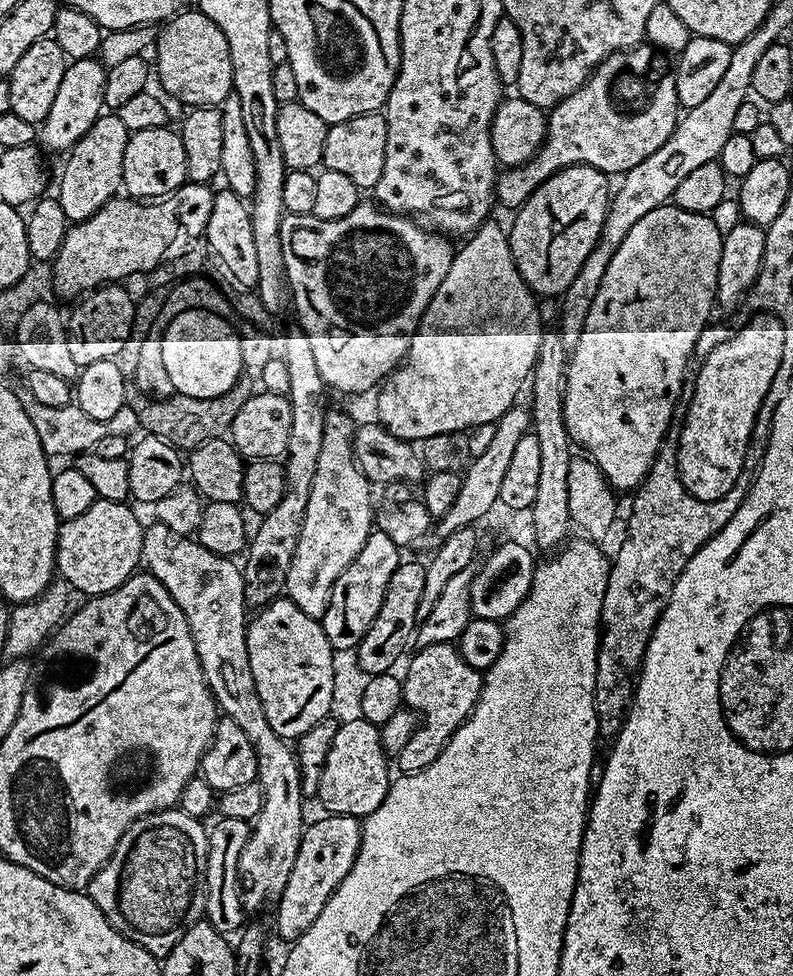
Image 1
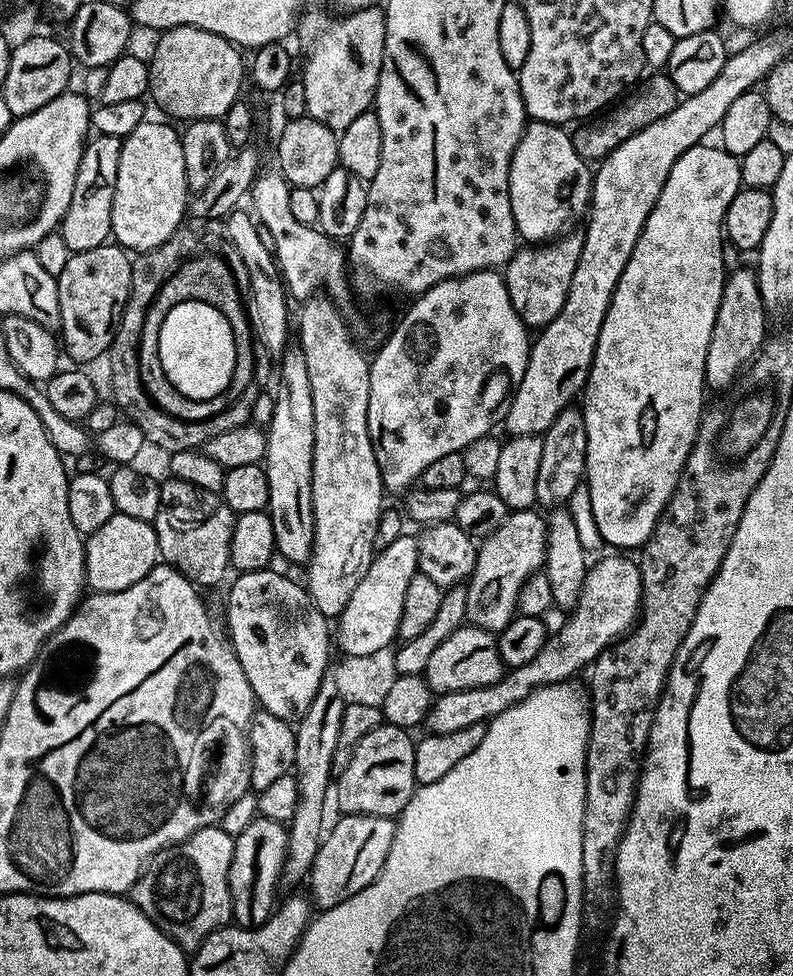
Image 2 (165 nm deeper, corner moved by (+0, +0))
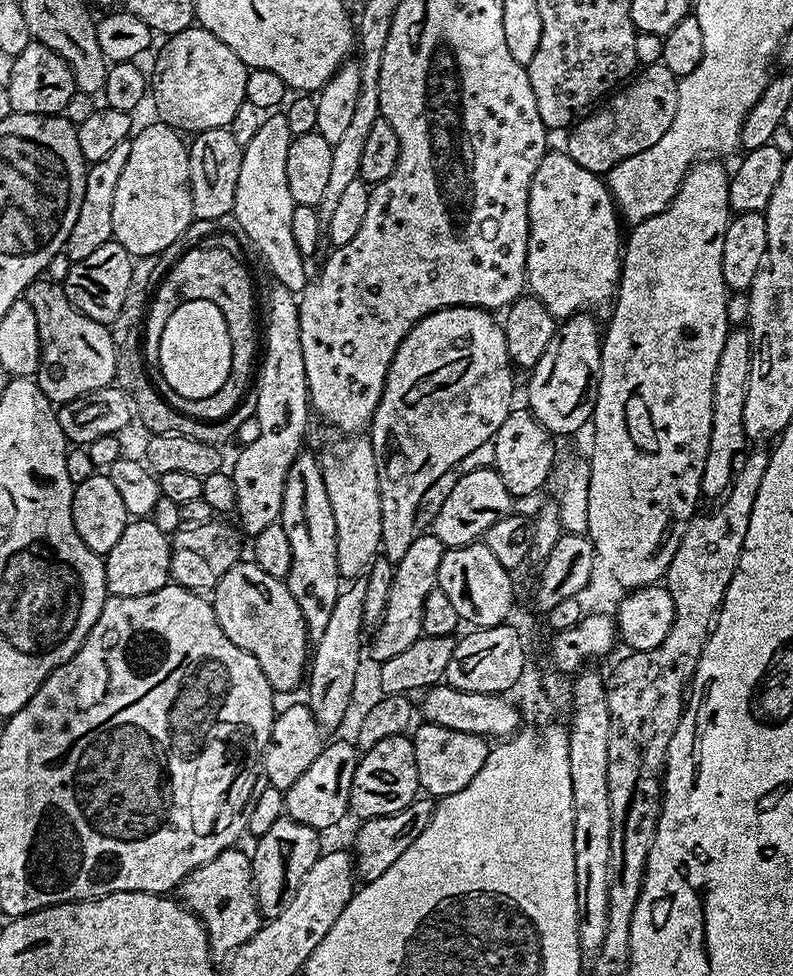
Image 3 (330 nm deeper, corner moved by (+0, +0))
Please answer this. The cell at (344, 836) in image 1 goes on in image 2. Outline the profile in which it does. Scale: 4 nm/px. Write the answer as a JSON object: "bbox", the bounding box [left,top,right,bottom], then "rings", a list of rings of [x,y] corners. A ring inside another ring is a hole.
{"bbox":[306,814,396,910],"rings":[[[344,814],[339,818],[341,820],[333,828],[331,825],[321,840],[306,881],[311,903],[320,910],[346,902],[380,877],[396,833],[396,820],[390,816]]]}

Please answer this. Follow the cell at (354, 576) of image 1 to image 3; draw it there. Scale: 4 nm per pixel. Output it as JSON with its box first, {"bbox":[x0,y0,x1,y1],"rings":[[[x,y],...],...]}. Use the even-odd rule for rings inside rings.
{"bbox":[370,534,444,662],"rings":[[[431,534],[417,535],[416,541],[410,546],[410,550],[406,550],[406,558],[402,558],[402,562],[398,562],[394,567],[394,582],[390,586],[390,598],[386,602],[386,610],[379,624],[375,625],[373,634],[370,636],[370,644],[372,640],[371,659],[383,662],[394,658],[394,654],[402,654],[402,650],[406,650],[406,646],[410,646],[415,640],[422,635],[422,605],[426,602],[426,596],[430,594],[430,590],[436,587],[436,579],[438,578],[438,564],[442,562],[442,554],[444,553],[444,544],[438,542],[438,538]]]}

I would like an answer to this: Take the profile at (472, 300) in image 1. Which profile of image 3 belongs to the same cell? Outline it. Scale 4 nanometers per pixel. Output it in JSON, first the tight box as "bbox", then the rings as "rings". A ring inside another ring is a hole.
{"bbox":[370,306,514,566],"rings":[[[454,306],[426,314],[426,318],[419,320],[410,334],[402,338],[390,362],[382,398],[372,415],[370,439],[378,466],[382,506],[380,552],[393,566],[406,558],[406,550],[416,541],[415,514],[426,490],[446,471],[459,466],[470,450],[489,443],[514,407],[514,365],[508,357],[501,321],[492,316],[495,315],[491,311],[470,306]]]}

